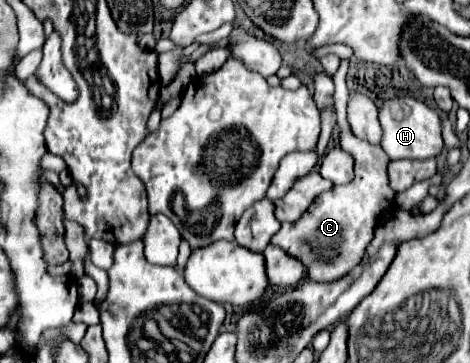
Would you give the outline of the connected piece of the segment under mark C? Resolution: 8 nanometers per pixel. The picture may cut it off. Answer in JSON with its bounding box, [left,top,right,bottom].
[270,60,396,282]

